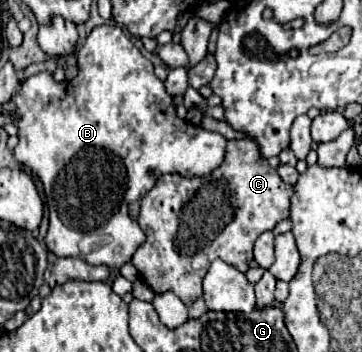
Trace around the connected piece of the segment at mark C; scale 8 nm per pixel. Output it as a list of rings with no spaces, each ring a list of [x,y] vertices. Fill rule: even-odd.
[[[249,137],[227,141],[225,161],[213,173],[193,179],[185,179],[177,173],[161,175],[155,187],[141,199],[139,225],[145,231],[147,241],[135,251],[131,263],[139,271],[141,281],[147,287],[151,287],[155,293],[173,291],[185,305],[193,305],[193,301],[201,297],[201,281],[213,259],[223,259],[241,273],[249,269],[249,263],[253,261],[255,239],[263,231],[273,231],[279,221],[289,217],[291,195],[293,195],[293,187],[283,183],[279,173],[265,159],[259,157],[257,145]],[[203,255],[205,255],[205,265],[195,267],[193,261],[199,257],[203,259]]]

